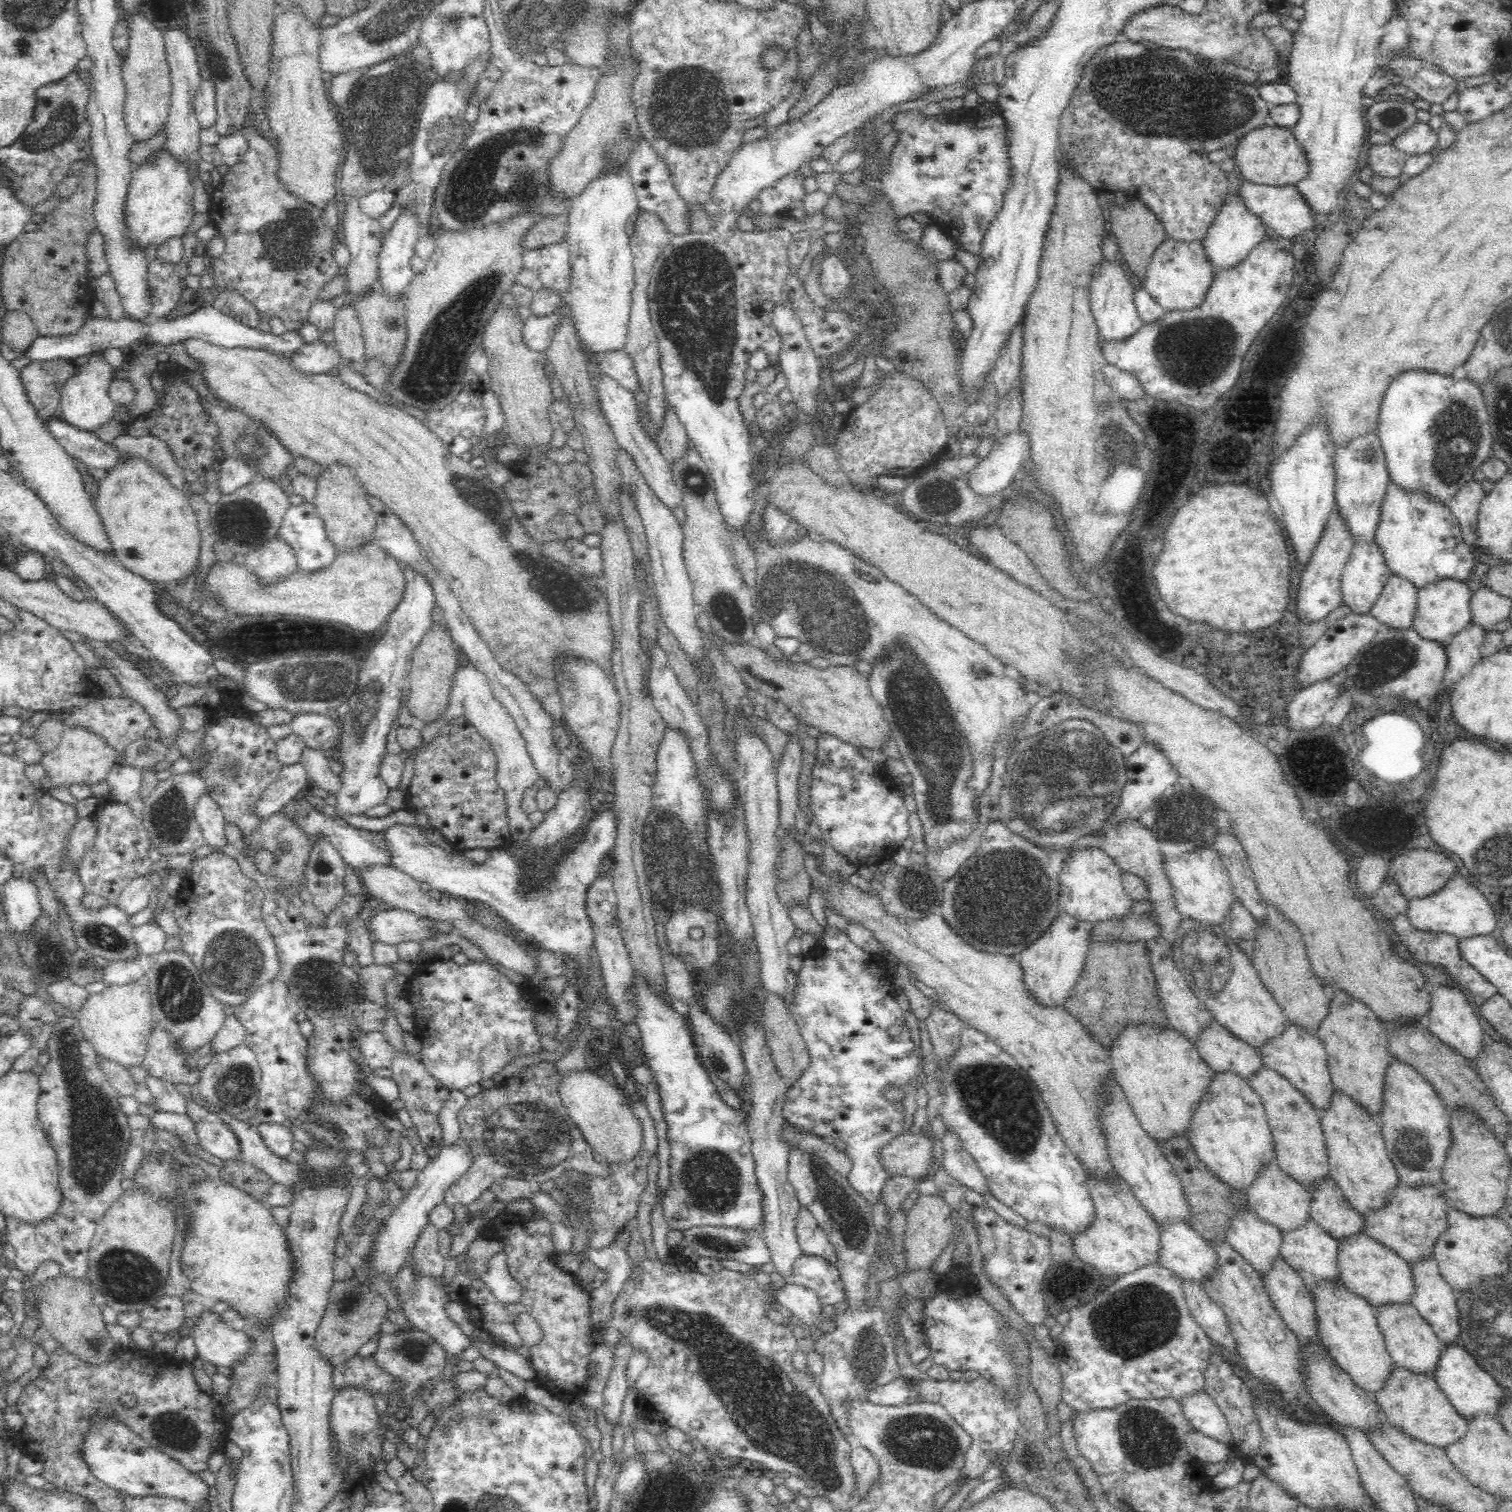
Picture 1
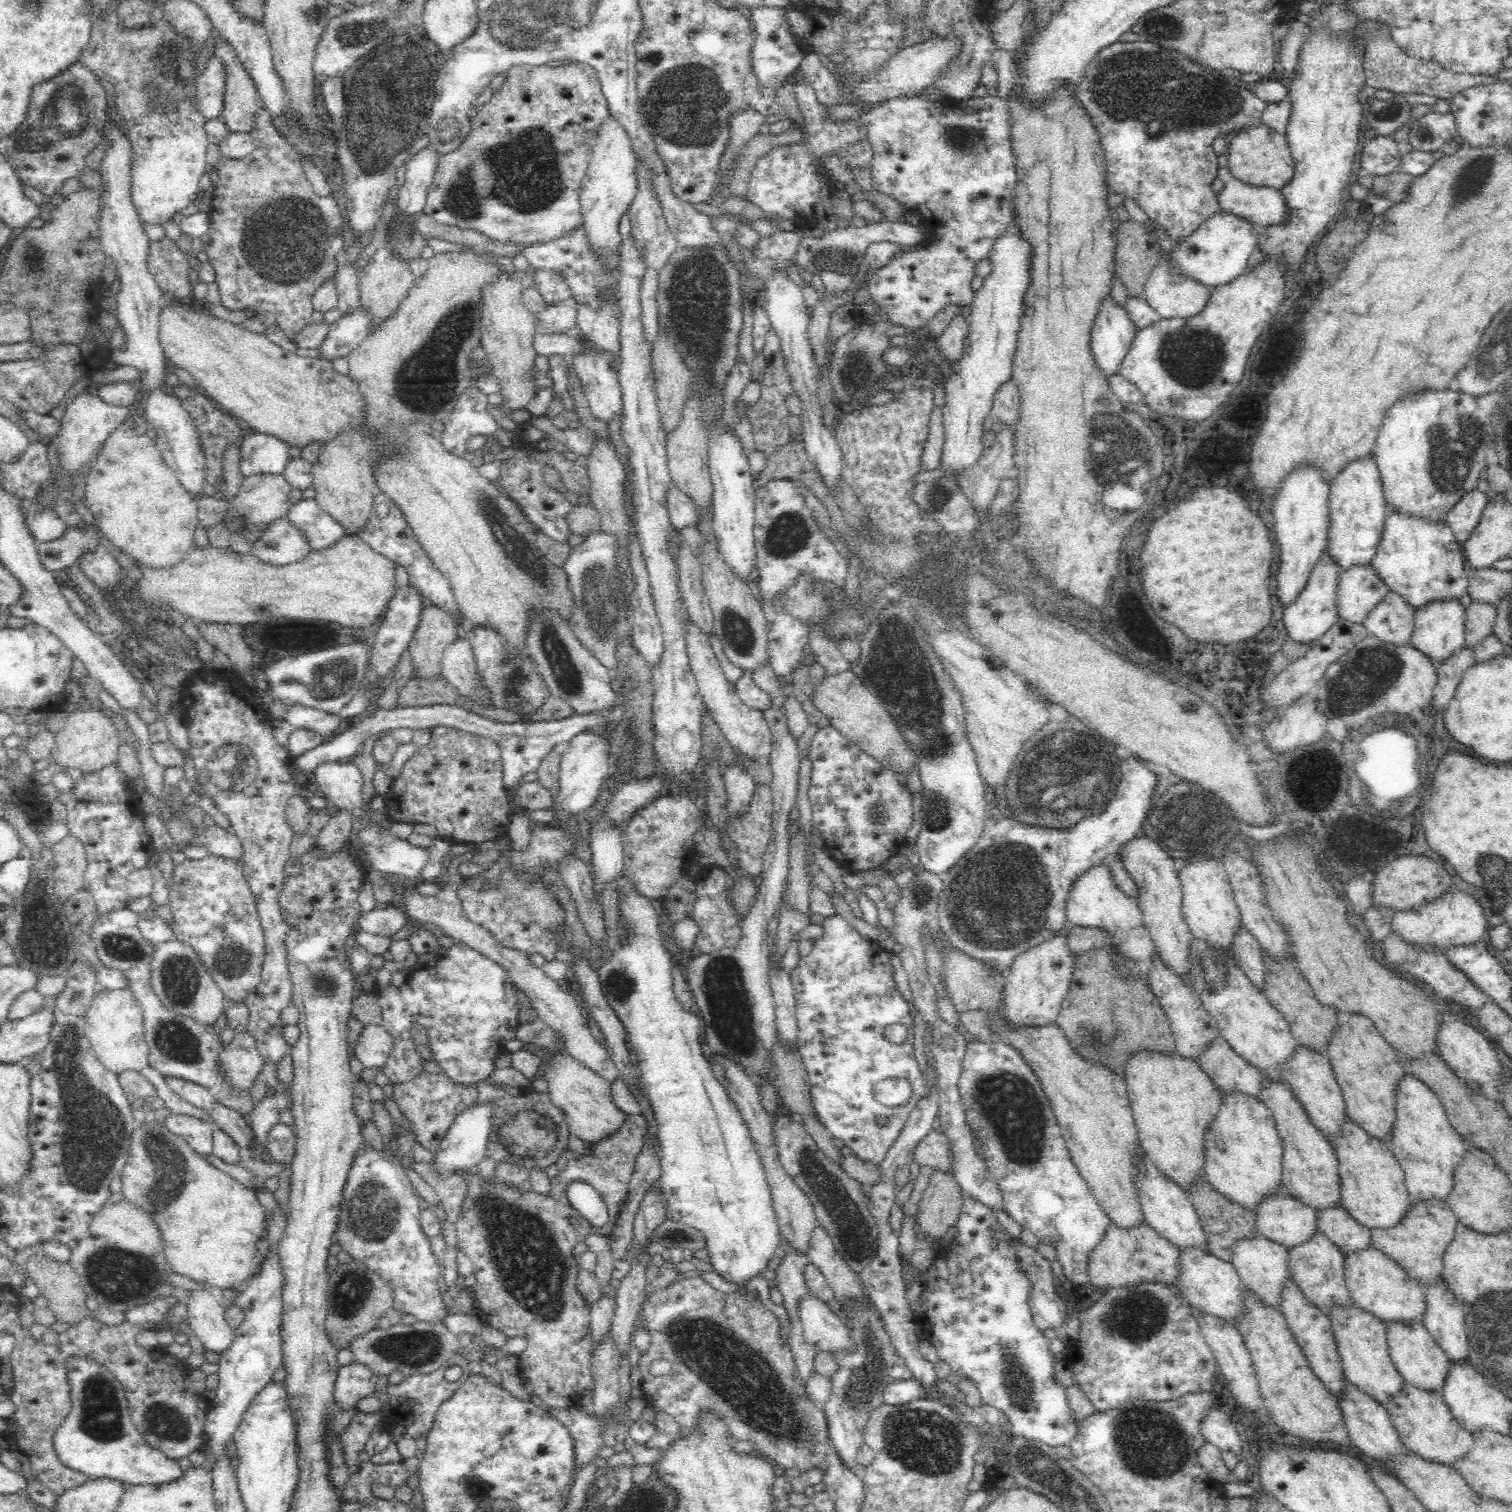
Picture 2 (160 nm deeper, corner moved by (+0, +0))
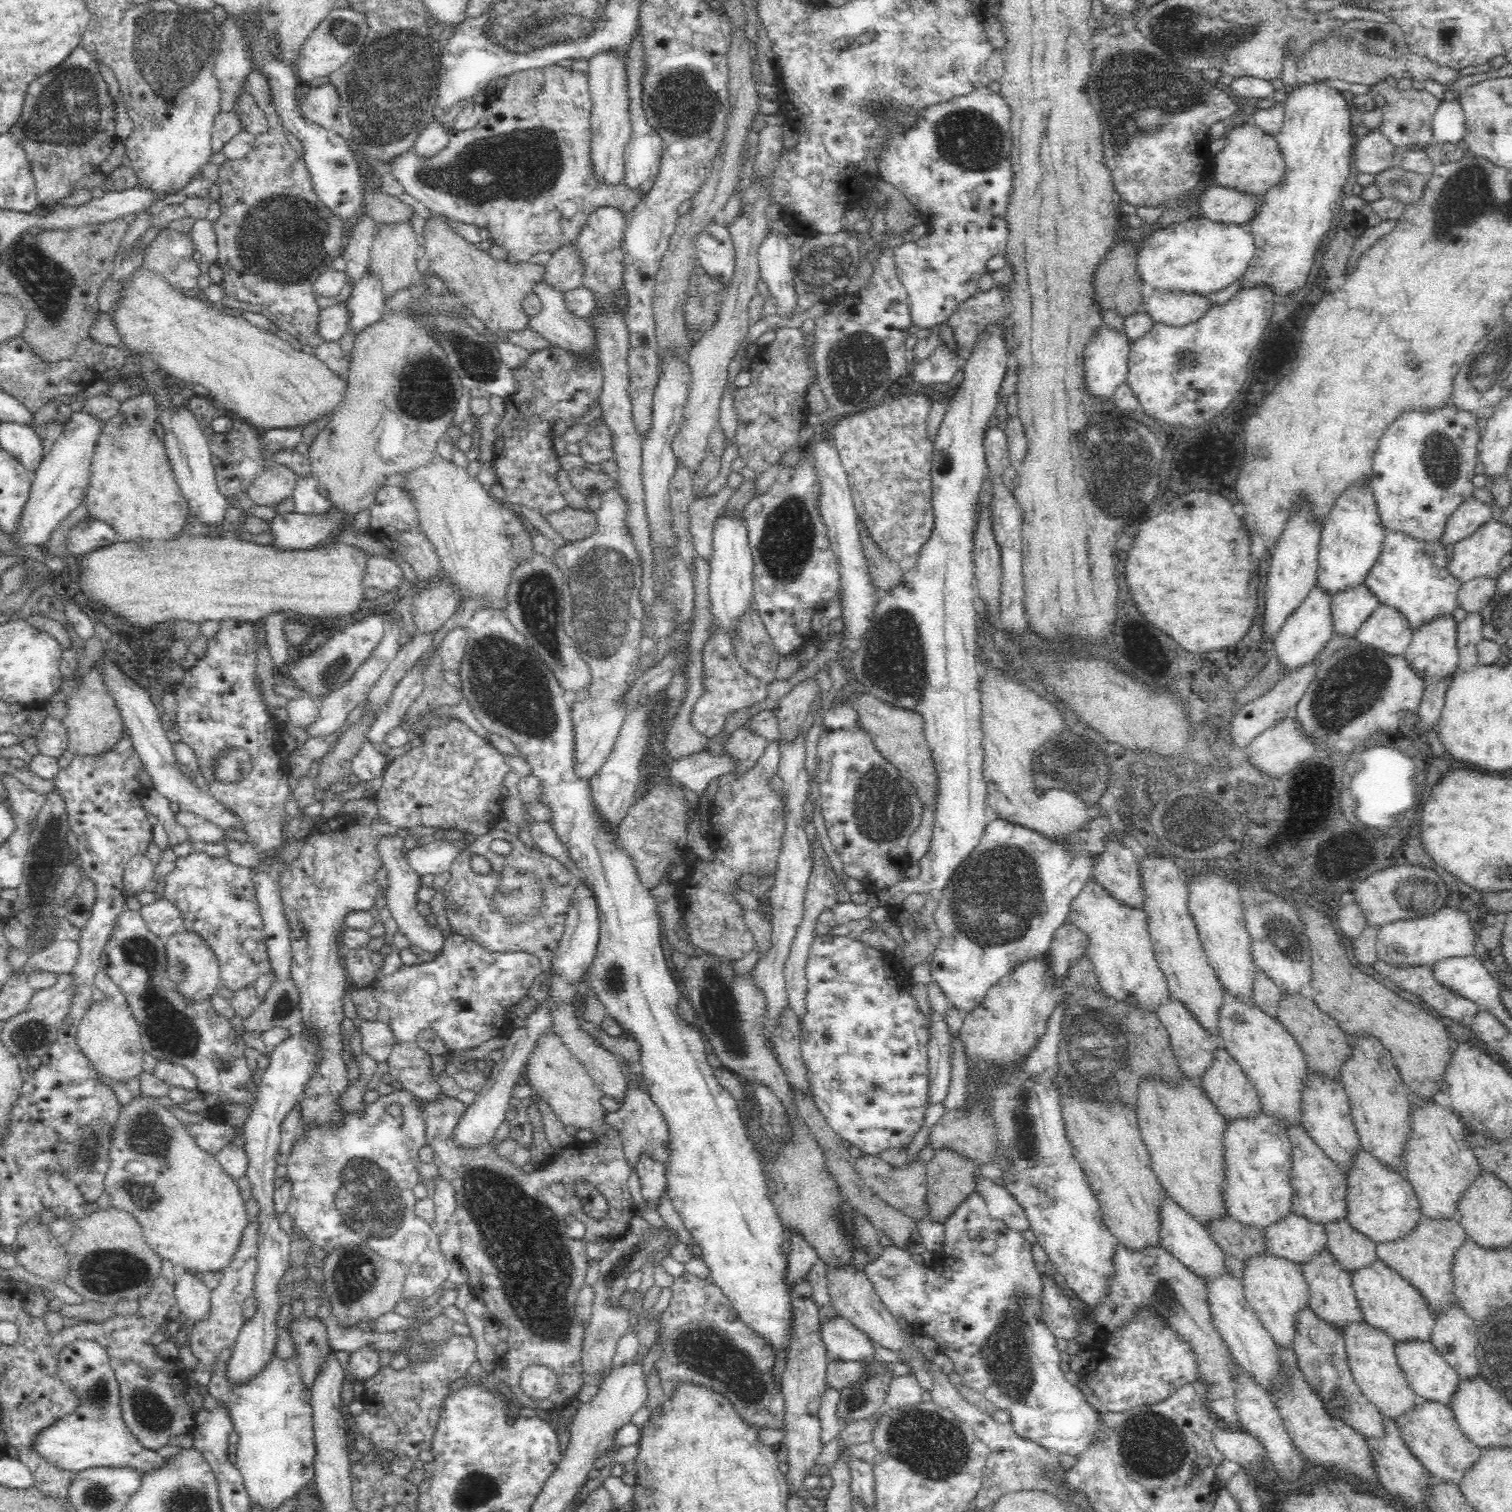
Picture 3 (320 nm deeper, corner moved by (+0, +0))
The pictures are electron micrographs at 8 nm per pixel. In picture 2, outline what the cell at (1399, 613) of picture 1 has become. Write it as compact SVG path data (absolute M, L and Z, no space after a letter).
M1389 590L1388 594L1368 613L1363 620L1368 634L1394 644L1411 640L1415 627L1415 611L1402 593Z

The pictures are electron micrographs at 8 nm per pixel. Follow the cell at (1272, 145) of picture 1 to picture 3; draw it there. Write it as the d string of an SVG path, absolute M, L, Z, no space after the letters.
M1246 124L1234 127L1227 134L1225 146L1213 158L1209 172L1213 175L1214 184L1263 195L1284 178L1286 161L1274 135L1264 132L1254 124Z

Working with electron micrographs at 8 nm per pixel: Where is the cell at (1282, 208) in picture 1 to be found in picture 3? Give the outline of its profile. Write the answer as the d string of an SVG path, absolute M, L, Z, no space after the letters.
M1212 184L1207 186L1202 197L1202 216L1213 221L1226 221L1247 227L1264 204L1263 195L1242 189Z

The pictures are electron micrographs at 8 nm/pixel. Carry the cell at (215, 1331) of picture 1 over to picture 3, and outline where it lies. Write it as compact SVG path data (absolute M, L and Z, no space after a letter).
M182 1271L176 1280L176 1300L182 1314L192 1322L210 1318L211 1290L195 1278L194 1272Z

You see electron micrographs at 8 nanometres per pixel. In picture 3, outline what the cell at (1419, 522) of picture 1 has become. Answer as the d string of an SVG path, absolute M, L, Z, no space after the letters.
M1400 529L1387 530L1380 556L1370 569L1365 583L1378 595L1380 603L1392 605L1402 611L1408 617L1413 630L1424 621L1444 613L1452 613L1458 607L1458 592L1463 583L1448 567L1451 552L1450 547L1441 539L1426 541Z

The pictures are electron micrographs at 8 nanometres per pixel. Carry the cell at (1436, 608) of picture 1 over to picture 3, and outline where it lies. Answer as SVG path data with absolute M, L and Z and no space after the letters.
M1444 613L1424 621L1421 625L1413 628L1411 642L1404 655L1410 661L1412 667L1426 678L1440 678L1456 672L1459 660L1457 642L1458 622L1452 613Z

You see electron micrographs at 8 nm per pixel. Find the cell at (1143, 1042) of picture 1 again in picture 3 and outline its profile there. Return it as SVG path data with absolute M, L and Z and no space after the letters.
M1186 1073L1177 1081L1144 1075L1137 1084L1135 1100L1141 1137L1161 1188L1205 1226L1206 1220L1226 1211L1219 1190L1223 1183L1221 1138L1226 1117L1212 1103L1201 1081Z

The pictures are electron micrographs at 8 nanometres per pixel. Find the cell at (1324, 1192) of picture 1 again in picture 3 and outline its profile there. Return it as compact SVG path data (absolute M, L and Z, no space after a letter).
M1346 1217L1328 1221L1323 1227L1327 1238L1325 1246L1350 1272L1377 1257L1376 1243L1358 1232Z

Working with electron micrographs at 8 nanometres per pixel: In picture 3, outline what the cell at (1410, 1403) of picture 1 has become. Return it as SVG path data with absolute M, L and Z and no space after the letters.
M1417 1398L1410 1410L1404 1411L1395 1420L1402 1439L1414 1457L1430 1476L1444 1481L1460 1482L1462 1475L1478 1458L1481 1448L1470 1441L1454 1419L1454 1412L1442 1402Z

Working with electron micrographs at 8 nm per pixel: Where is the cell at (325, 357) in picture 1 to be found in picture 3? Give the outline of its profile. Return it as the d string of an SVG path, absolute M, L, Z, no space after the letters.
M366 272L366 276L356 284L349 297L345 301L347 314L345 334L356 334L374 324L385 313L385 300L380 282L371 278Z

